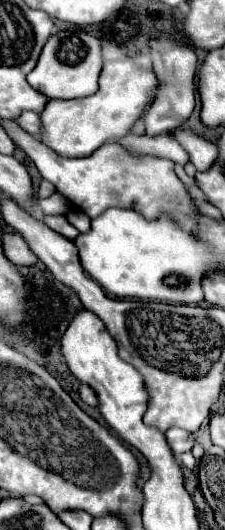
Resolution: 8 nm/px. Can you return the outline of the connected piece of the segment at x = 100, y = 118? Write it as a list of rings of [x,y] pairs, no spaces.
[[[131,57],[105,61],[99,77],[99,91],[75,101],[49,101],[41,113],[43,133],[39,141],[61,157],[87,157],[107,141],[127,135],[127,129],[139,119],[147,101],[155,93],[155,73],[141,69]]]

